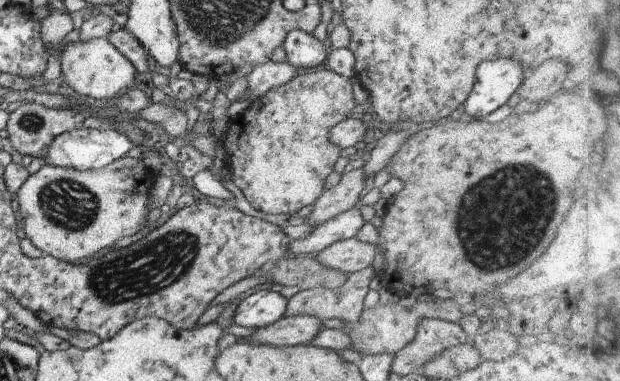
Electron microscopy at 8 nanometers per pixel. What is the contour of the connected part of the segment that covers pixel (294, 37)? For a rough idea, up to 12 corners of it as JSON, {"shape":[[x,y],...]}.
{"shape":[[290,30],[287,62],[300,72],[325,65],[326,50],[312,33]]}

